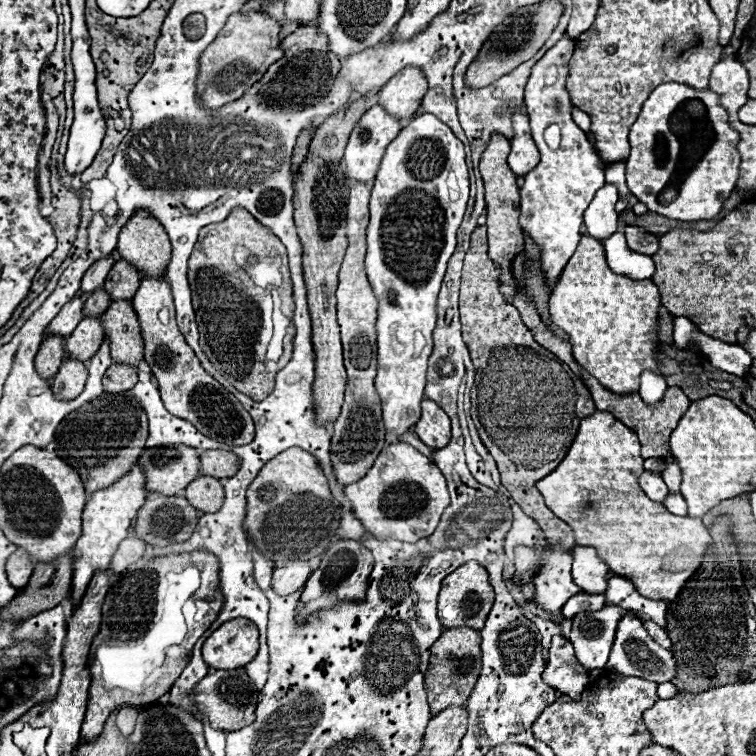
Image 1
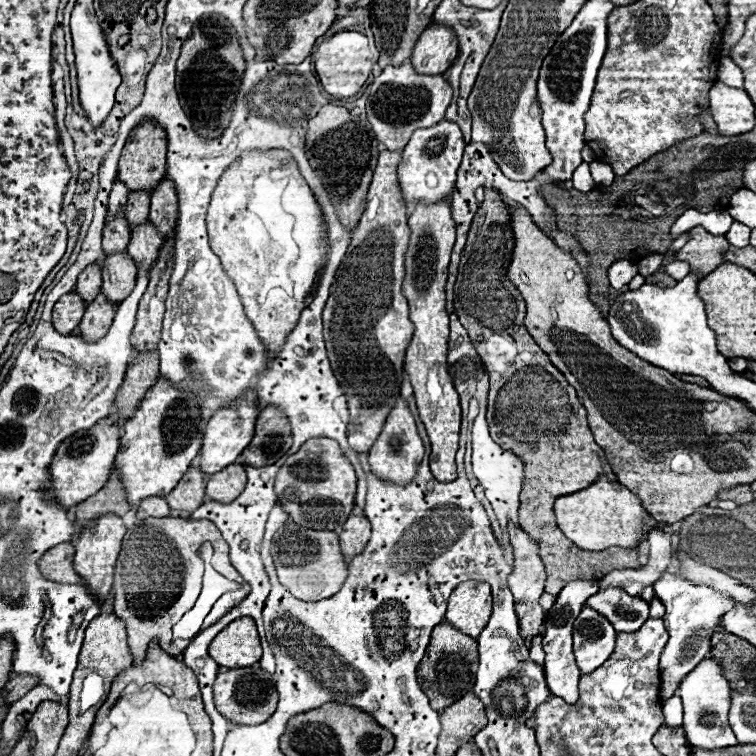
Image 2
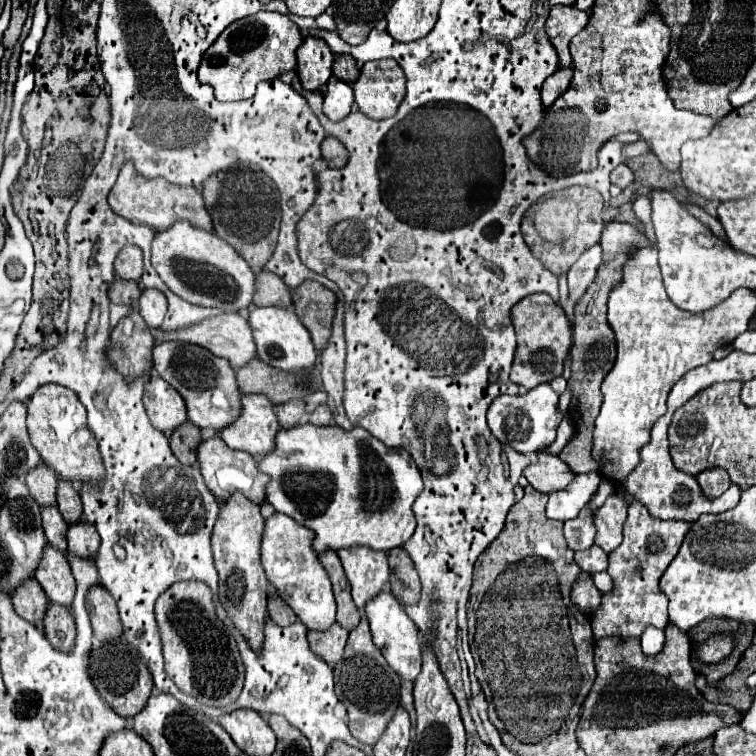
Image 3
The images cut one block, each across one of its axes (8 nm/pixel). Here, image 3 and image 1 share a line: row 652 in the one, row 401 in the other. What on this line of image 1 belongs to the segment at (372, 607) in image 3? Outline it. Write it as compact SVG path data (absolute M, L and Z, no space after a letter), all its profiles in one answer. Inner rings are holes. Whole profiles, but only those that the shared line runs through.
M432 114L416 116L390 142L370 196L366 272L378 296L378 376L376 390L382 400L384 426L388 432L404 434L420 418L420 402L426 386L426 362L432 354L432 330L436 326L436 298L446 264L456 248L456 230L468 202L468 168L464 144Z

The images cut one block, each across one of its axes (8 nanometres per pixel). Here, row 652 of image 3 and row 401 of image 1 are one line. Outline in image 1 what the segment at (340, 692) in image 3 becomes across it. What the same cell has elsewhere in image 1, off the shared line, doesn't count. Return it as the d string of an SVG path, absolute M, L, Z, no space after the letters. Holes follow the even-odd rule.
M356 182L350 188L348 198L348 250L340 268L340 284L336 290L338 298L338 322L342 328L342 346L344 346L344 366L348 372L344 404L340 410L338 420L334 422L334 436L330 458L334 464L336 480L346 486L362 478L370 468L372 462L378 458L380 450L384 448L384 420L382 420L382 404L380 396L374 388L374 378L378 370L378 356L376 356L376 312L378 312L378 298L366 278L366 228L368 228L368 198L370 198L372 182Z

